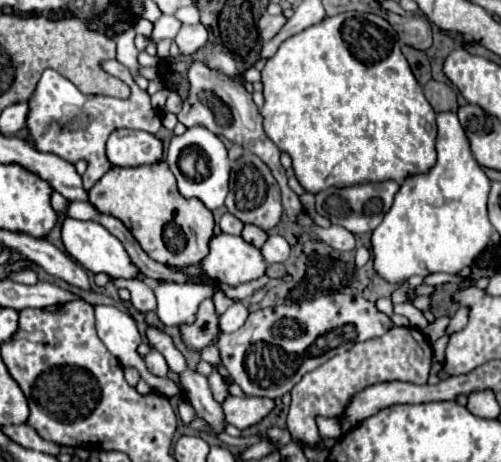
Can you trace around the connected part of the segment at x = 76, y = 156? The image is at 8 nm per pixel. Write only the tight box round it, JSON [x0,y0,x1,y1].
[26,60,162,190]

